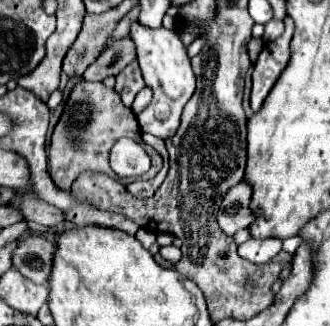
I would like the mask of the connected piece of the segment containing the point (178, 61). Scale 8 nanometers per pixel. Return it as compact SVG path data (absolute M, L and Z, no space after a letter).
M135 22L131 26L131 38L135 40L137 46L137 58L143 70L143 78L147 86L153 90L151 104L137 116L139 126L143 132L167 140L177 132L181 124L183 106L187 104L189 96L195 92L195 74L191 68L191 58L187 56L187 48L175 30L167 30L167 28L151 30Z

